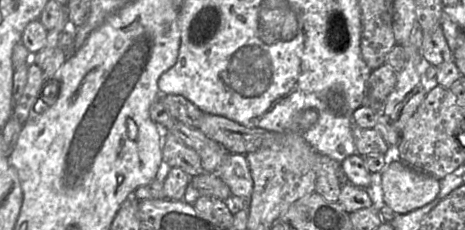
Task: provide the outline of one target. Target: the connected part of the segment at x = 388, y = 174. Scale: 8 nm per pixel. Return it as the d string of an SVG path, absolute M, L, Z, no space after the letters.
M392 152L389 164L382 171L381 188L385 205L395 214L406 214L432 202L439 193L440 181L403 164Z

